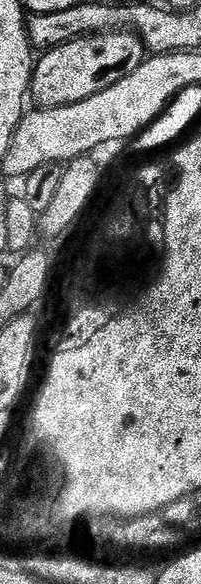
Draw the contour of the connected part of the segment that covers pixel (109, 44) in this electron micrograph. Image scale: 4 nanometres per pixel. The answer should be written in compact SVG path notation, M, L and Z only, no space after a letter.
M130 31L77 38L44 52L34 62L31 70L30 100L35 101L38 108L56 109L69 103L77 103L81 99L89 99L89 95L97 95L97 91L105 91L121 83L125 75L133 75L133 71L137 71L137 67L141 67L144 60L143 41Z

